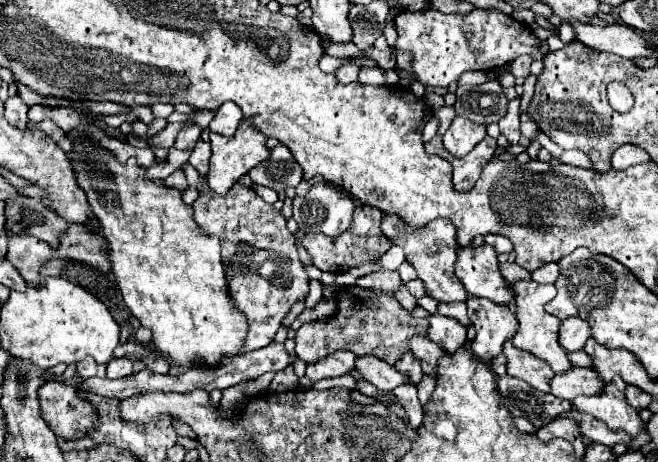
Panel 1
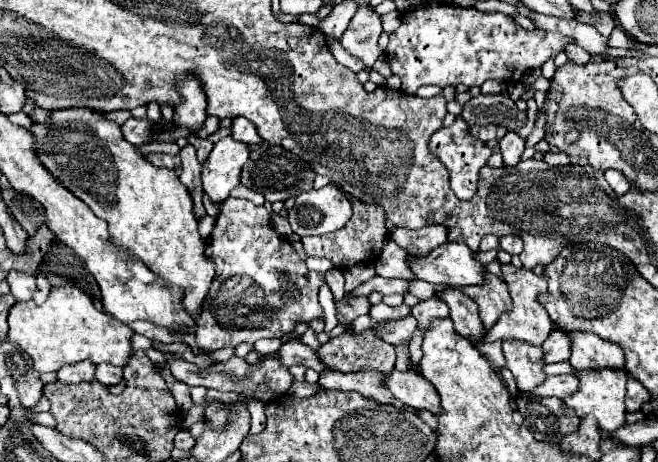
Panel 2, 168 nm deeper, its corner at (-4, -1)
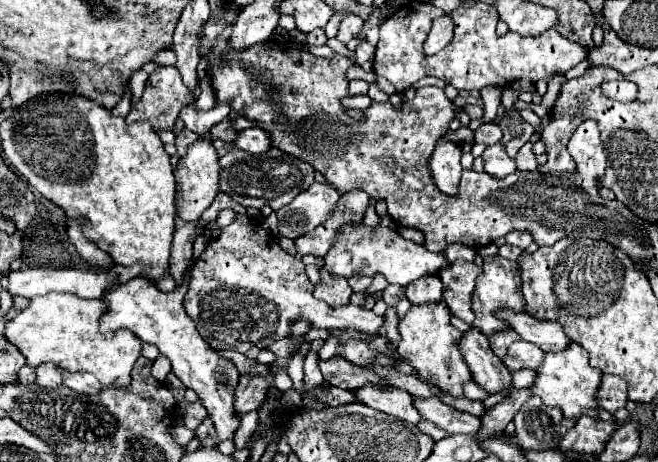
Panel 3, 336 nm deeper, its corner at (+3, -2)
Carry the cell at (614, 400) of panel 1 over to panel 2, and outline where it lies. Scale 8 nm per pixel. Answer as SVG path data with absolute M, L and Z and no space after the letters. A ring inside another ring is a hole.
M596 370L596 372L574 372L580 380L580 388L576 394L564 398L564 404L576 412L578 418L584 418L586 414L594 414L598 418L598 424L602 430L618 430L626 424L626 410L624 410L624 396L626 396L626 380L628 374L624 370Z

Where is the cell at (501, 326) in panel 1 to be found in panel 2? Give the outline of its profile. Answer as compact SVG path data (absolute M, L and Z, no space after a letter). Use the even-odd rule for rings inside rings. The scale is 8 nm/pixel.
M486 272L480 286L464 286L460 288L460 292L464 292L470 300L478 304L480 320L488 328L492 328L496 324L496 318L500 318L500 314L508 310L508 306L512 306L506 282L490 272Z

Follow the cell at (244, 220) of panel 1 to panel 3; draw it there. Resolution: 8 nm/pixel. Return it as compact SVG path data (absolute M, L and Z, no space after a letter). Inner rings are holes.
M235 215L233 223L221 229L221 235L211 239L197 259L191 271L191 285L185 295L185 311L195 321L197 331L215 351L231 349L231 351L249 351L253 345L259 349L269 347L273 341L287 337L293 331L293 323L297 319L307 319L315 329L333 329L341 327L345 331L361 331L365 335L377 335L381 323L385 323L383 315L373 311L345 305L339 309L331 309L313 297L313 283L305 273L305 265L301 259L285 253L279 243L275 243L273 235L261 227L259 221L251 221L247 215Z

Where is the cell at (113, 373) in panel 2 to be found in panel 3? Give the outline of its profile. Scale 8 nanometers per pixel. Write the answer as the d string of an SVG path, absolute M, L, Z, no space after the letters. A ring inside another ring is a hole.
M65 371L63 373L63 385L67 385L69 389L73 389L77 393L87 393L87 395L101 391L99 379L93 373L87 373L87 371L77 371L77 373Z

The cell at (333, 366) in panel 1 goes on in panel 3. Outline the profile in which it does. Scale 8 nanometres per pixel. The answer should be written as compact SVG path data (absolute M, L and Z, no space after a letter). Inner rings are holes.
M361 387L361 391L351 391L355 399L377 411L393 415L397 419L417 425L421 415L413 407L413 397L399 387Z

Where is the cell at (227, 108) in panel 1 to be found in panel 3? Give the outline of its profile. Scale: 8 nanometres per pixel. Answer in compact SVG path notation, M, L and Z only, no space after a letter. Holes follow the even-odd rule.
M251 127L251 129L239 131L235 143L237 143L239 149L249 151L249 153L265 153L271 147L269 135L259 127Z

